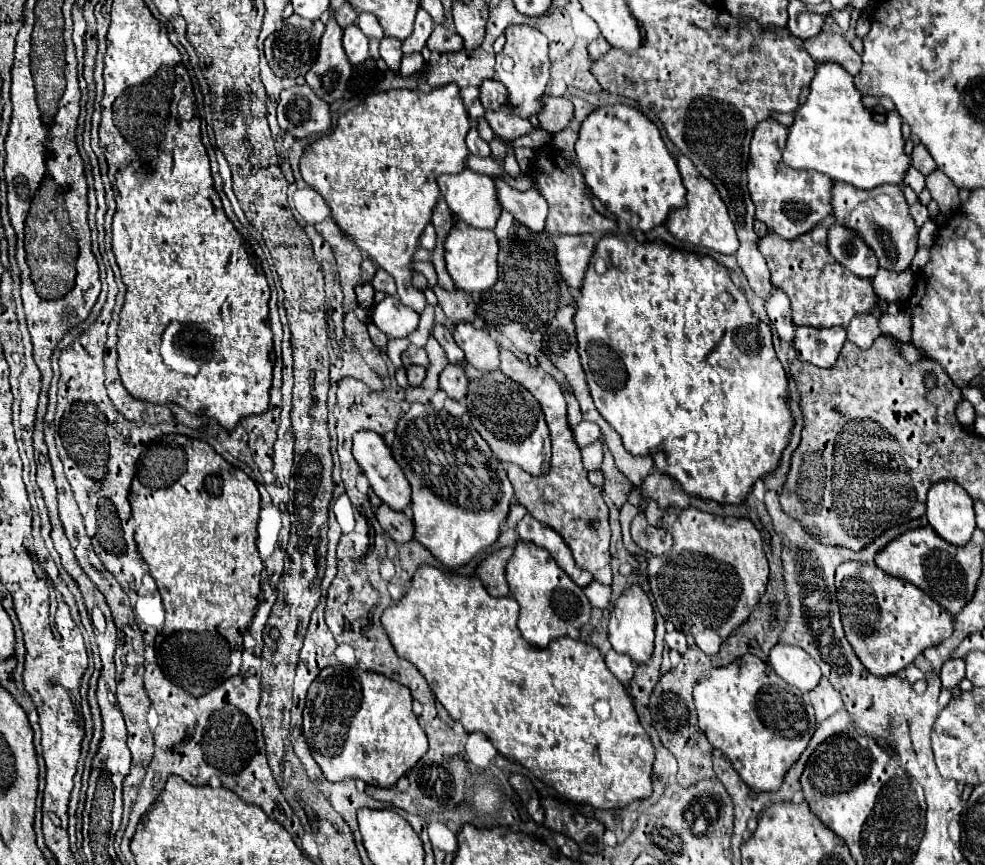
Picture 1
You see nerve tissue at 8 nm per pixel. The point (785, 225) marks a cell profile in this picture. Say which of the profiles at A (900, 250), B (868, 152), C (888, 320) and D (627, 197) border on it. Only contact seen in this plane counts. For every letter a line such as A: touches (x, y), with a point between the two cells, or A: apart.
A: touches (830, 199)
B: touches (797, 169)
C: apart
D: apart

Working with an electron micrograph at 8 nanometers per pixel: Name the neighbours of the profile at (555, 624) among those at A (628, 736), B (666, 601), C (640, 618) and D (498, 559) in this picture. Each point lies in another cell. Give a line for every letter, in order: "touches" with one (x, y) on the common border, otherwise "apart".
A: touches (522, 634)
B: apart
C: apart
D: touches (505, 572)

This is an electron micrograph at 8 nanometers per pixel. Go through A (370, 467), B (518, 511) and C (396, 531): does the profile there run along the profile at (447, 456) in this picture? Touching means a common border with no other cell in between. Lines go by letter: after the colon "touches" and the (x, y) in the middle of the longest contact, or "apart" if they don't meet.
A: touches (402, 473)
B: touches (509, 509)
C: touches (413, 527)

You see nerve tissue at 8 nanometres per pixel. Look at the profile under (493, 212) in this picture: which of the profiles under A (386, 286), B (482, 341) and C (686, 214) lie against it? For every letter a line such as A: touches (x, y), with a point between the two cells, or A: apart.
A: apart
B: apart
C: apart

